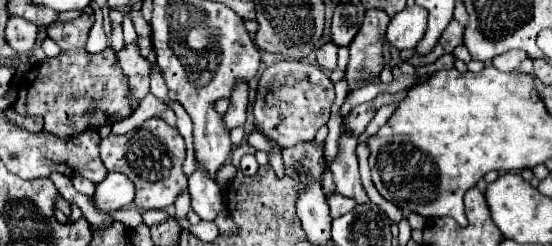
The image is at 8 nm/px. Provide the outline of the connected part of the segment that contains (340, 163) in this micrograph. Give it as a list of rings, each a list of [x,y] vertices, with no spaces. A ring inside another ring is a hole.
[[[340,137],[340,151],[336,159],[332,161],[330,169],[334,173],[334,183],[336,183],[338,193],[352,197],[356,203],[366,203],[370,201],[370,197],[360,183],[358,159],[354,153],[356,145],[358,145],[356,137]]]

